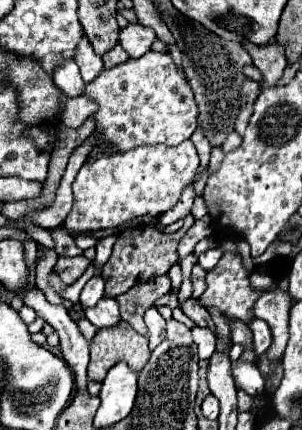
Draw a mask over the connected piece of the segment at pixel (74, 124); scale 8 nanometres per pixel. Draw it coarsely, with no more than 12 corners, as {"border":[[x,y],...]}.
{"border":[[86,96],[70,98],[62,122],[77,129],[98,109]]}

